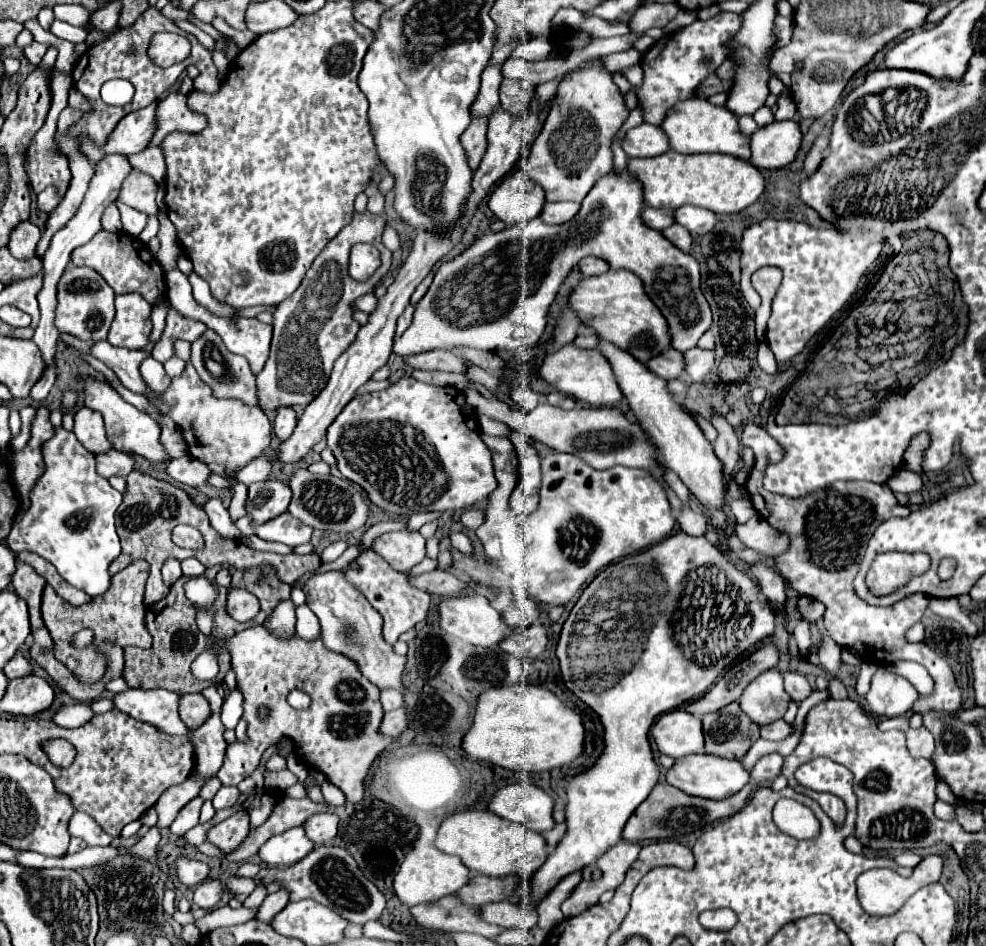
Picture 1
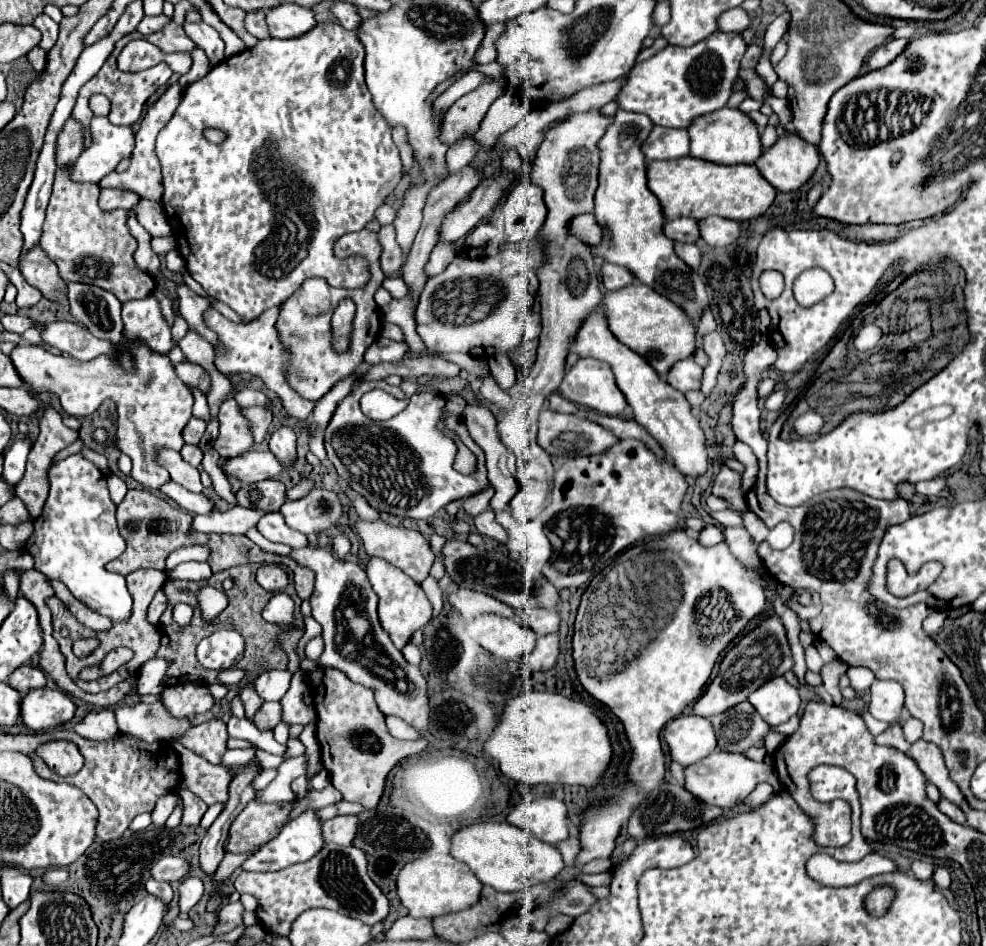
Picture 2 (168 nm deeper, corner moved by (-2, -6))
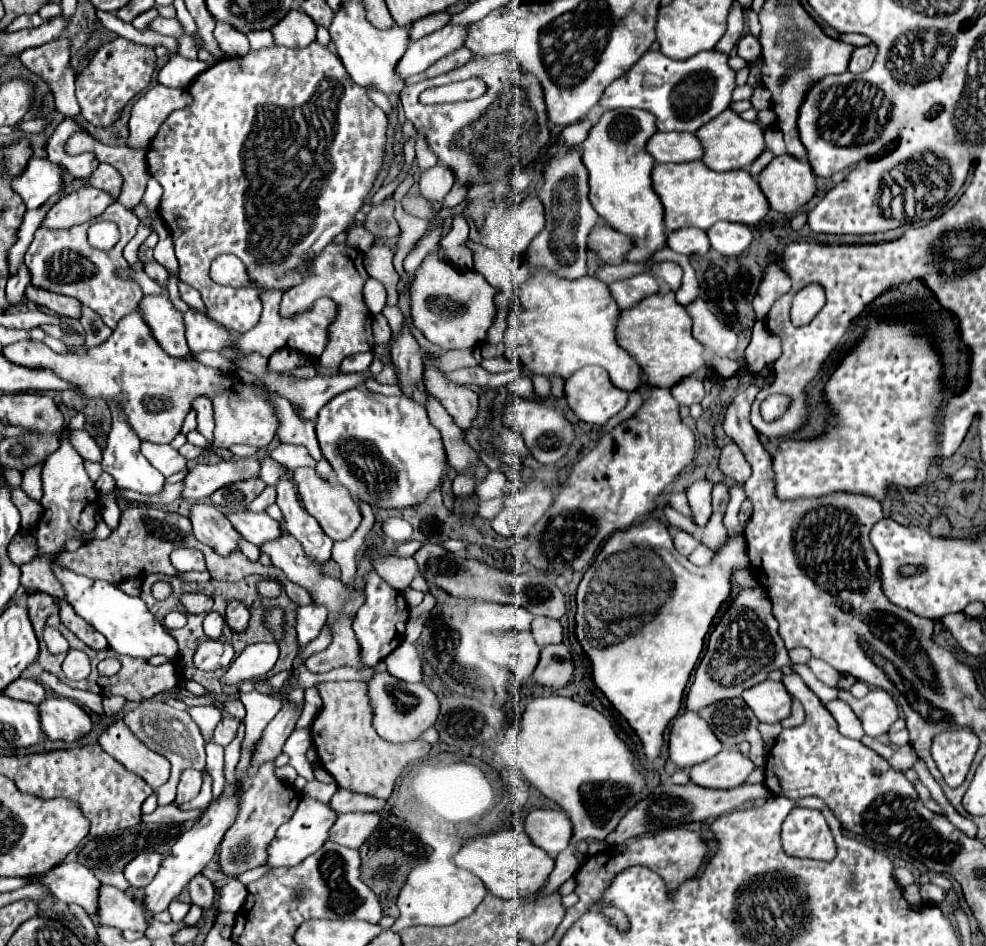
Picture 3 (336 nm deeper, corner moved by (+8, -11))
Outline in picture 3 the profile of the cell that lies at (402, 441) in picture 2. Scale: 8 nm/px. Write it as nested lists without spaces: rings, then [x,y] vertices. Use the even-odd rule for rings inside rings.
[[[365,387],[349,389],[347,393],[339,393],[339,397],[333,397],[327,405],[323,405],[315,429],[321,451],[335,469],[335,479],[349,489],[355,501],[363,499],[377,509],[415,507],[447,479],[449,465],[443,451],[441,433],[431,425],[425,407],[405,395],[385,397],[371,393]]]

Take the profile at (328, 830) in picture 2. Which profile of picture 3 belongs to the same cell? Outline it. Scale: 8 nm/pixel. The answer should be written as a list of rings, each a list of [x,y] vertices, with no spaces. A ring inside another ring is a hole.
[[[343,813],[333,825],[329,839],[345,847],[359,849],[373,837],[379,823],[381,823],[379,813]]]

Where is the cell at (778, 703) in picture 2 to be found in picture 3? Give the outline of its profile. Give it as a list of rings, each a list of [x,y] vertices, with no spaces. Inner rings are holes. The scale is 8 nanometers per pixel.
[[[761,681],[745,689],[743,699],[761,723],[777,723],[791,715],[791,695],[781,681]]]

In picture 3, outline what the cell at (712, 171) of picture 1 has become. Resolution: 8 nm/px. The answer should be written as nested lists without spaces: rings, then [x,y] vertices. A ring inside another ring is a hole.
[[[703,161],[655,165],[653,189],[665,207],[667,231],[677,231],[683,227],[699,227],[707,231],[717,221],[735,221],[755,227],[769,213],[769,203],[759,183],[749,175],[749,171],[743,169],[717,173]]]

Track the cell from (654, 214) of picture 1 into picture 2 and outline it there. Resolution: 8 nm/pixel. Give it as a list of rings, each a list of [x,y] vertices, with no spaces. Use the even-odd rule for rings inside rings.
[[[677,218],[663,224],[663,234],[677,242],[697,242],[699,230],[695,218]]]

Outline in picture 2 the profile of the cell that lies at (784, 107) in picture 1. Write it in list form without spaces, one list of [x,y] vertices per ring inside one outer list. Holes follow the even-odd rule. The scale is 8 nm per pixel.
[[[741,70],[739,72],[739,76],[747,82],[747,90],[749,90],[749,96],[751,98],[755,98],[755,100],[761,100],[761,102],[765,102],[769,96],[771,96],[771,90],[769,90],[769,86],[757,76],[757,72],[755,70]]]

